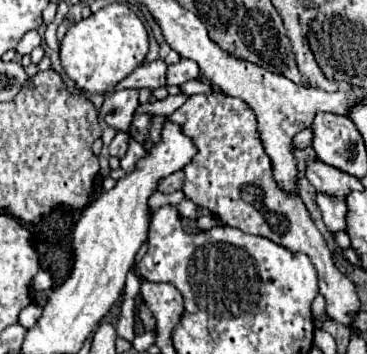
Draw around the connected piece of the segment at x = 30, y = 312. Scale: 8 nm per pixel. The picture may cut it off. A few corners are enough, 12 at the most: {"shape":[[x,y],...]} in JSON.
{"shape":[[28,305],[20,313],[20,325],[30,329],[42,315],[42,307]]}

